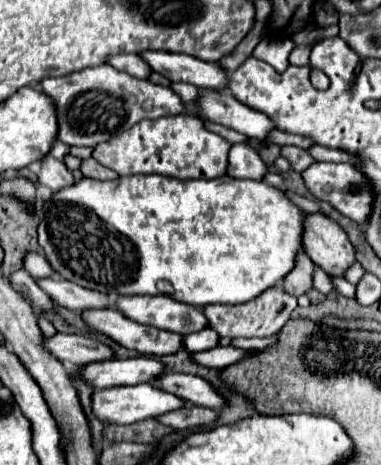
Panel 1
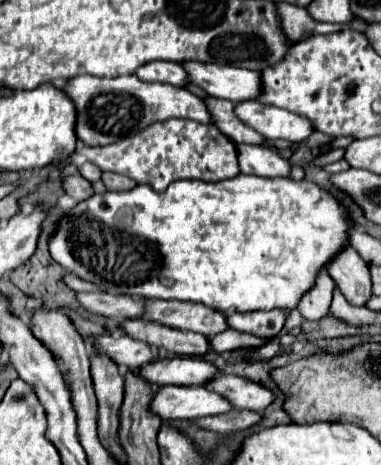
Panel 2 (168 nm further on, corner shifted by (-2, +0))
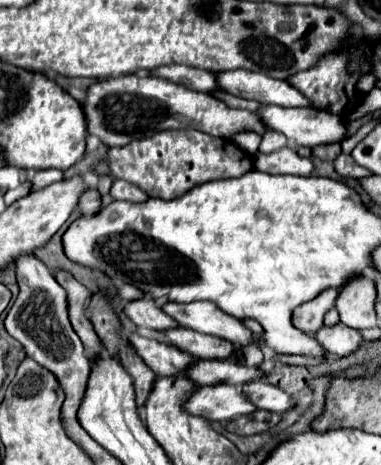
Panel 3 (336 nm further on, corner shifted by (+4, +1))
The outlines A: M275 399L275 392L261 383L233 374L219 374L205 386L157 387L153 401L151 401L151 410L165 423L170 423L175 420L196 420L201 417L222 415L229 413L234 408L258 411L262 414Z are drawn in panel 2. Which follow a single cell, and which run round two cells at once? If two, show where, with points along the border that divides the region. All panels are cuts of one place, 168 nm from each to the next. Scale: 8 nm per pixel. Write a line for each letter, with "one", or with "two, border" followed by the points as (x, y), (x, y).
A: two, border (203, 386), (219, 392), (233, 408)

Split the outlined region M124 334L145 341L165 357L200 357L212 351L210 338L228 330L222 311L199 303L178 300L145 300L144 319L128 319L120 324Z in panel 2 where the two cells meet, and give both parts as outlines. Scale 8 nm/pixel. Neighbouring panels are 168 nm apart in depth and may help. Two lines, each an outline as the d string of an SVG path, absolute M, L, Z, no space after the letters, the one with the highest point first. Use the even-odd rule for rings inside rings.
M145 300L144 318L167 327L201 333L209 338L229 329L225 313L188 301Z
M146 318L128 319L122 321L120 326L124 334L138 341L145 341L158 350L161 356L200 357L212 351L209 337L160 325Z

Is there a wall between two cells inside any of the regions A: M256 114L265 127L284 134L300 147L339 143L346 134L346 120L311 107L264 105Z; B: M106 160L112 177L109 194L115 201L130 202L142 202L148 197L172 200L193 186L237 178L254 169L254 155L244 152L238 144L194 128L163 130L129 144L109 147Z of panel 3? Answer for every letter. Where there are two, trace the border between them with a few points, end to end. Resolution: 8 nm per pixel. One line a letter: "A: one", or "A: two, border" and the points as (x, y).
A: one
B: two, border (112, 179), (115, 177), (126, 179), (137, 185), (148, 196)

